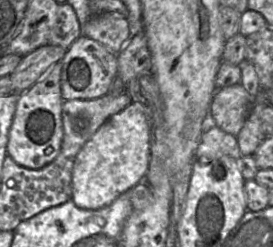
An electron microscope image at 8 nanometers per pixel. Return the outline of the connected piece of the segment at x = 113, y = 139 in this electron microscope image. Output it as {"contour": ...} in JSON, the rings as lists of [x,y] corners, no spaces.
{"contour":[[[131,102],[107,120],[77,154],[72,172],[74,204],[85,210],[98,210],[110,205],[117,197],[142,181],[150,162],[151,127],[148,109]]]}

